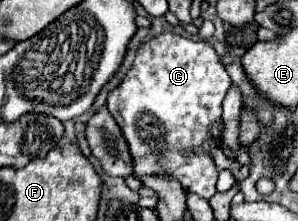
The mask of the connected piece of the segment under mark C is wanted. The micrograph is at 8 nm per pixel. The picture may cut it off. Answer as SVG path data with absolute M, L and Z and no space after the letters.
M164 32L152 38L150 42L142 44L122 84L108 94L108 110L118 122L132 154L134 178L150 174L170 176L178 180L186 192L194 192L210 200L216 194L218 180L218 168L210 154L212 148L218 148L218 140L214 140L212 126L222 120L222 102L230 86L232 80L226 68L220 64L216 52L206 40L192 40L172 32Z

